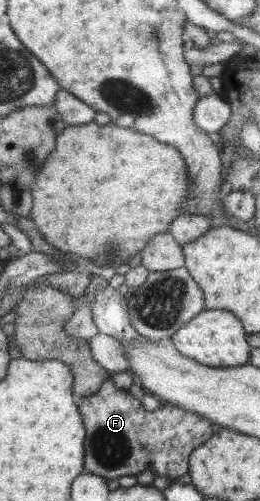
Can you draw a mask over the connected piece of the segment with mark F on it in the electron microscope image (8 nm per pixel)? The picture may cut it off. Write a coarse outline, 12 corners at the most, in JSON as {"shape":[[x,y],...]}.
{"shape":[[111,376],[75,399],[83,470],[176,480],[210,421]]}

